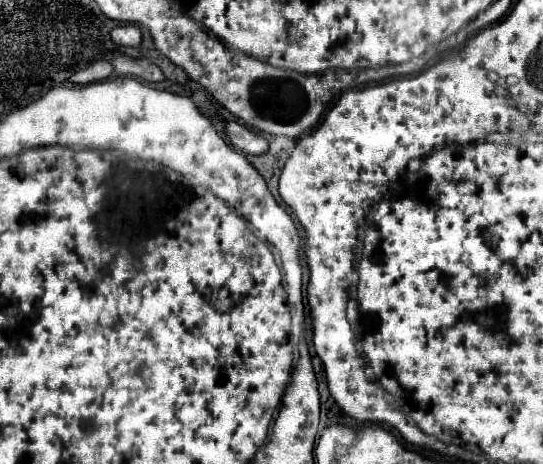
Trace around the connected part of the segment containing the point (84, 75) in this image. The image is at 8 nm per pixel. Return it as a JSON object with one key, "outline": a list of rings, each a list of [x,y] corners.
{"outline":[[[96,61],[96,63],[88,65],[86,69],[74,73],[70,77],[70,81],[78,83],[78,85],[88,85],[88,83],[96,83],[96,81],[108,79],[110,73],[112,73],[112,65],[108,61]]]}

